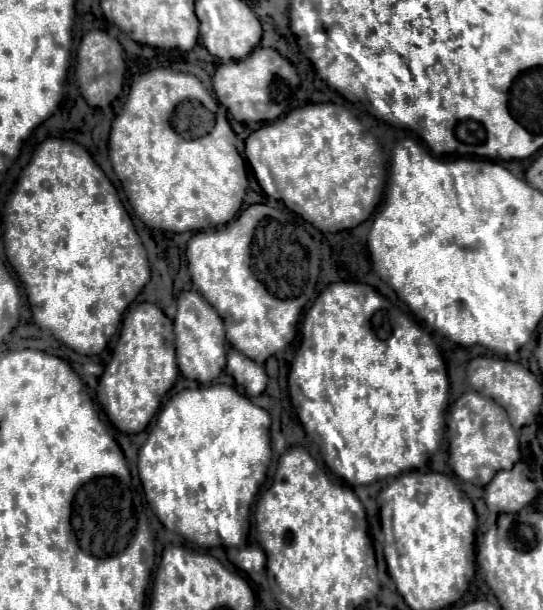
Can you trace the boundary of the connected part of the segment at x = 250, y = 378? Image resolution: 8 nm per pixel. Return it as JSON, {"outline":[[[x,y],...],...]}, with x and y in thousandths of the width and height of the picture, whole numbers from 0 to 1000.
{"outline":[[[420,570],[420,597],[416,597],[416,610],[424,616],[431,616],[435,630],[446,633],[453,639],[457,649],[475,649],[486,643],[494,616],[483,597],[453,587],[446,577]]]}

